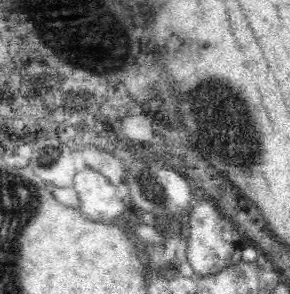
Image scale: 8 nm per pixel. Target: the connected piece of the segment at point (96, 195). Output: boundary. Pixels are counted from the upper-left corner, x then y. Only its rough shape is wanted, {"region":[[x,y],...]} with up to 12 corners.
{"region":[[90,168],[76,174],[80,210],[94,222],[118,218],[124,202]]}

